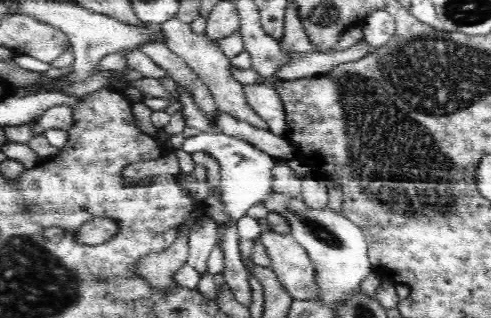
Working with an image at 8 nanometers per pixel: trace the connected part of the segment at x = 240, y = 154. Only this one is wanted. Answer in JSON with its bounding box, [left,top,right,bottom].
[183,131,277,223]

